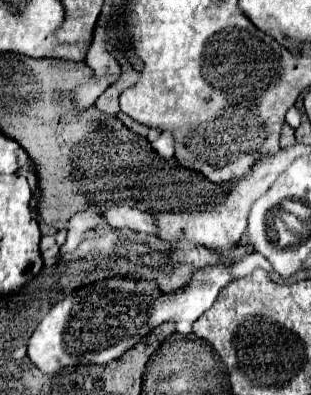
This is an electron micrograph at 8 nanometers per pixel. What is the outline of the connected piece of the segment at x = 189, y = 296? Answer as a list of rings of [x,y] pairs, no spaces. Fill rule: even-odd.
[[[251,253],[229,265],[201,267],[193,271],[189,285],[173,293],[163,293],[151,279],[145,281],[131,277],[103,279],[99,283],[79,287],[49,309],[29,339],[27,355],[43,373],[57,373],[59,369],[71,365],[107,365],[129,351],[129,347],[135,347],[143,335],[167,321],[173,321],[179,333],[189,335],[193,329],[191,323],[211,309],[219,291],[229,281],[245,277],[257,267],[271,271],[271,265],[259,253]]]

